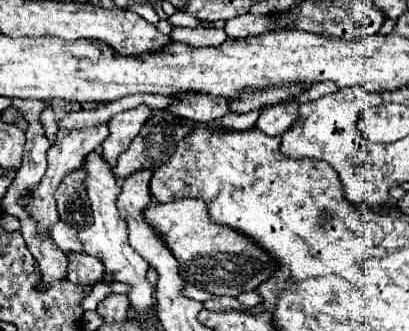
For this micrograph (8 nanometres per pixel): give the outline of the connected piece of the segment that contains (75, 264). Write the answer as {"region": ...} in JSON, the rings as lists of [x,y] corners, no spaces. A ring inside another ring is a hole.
{"region":[[[68,254],[68,280],[72,284],[90,286],[94,288],[98,282],[102,282],[104,276],[104,264],[88,254]]]}

